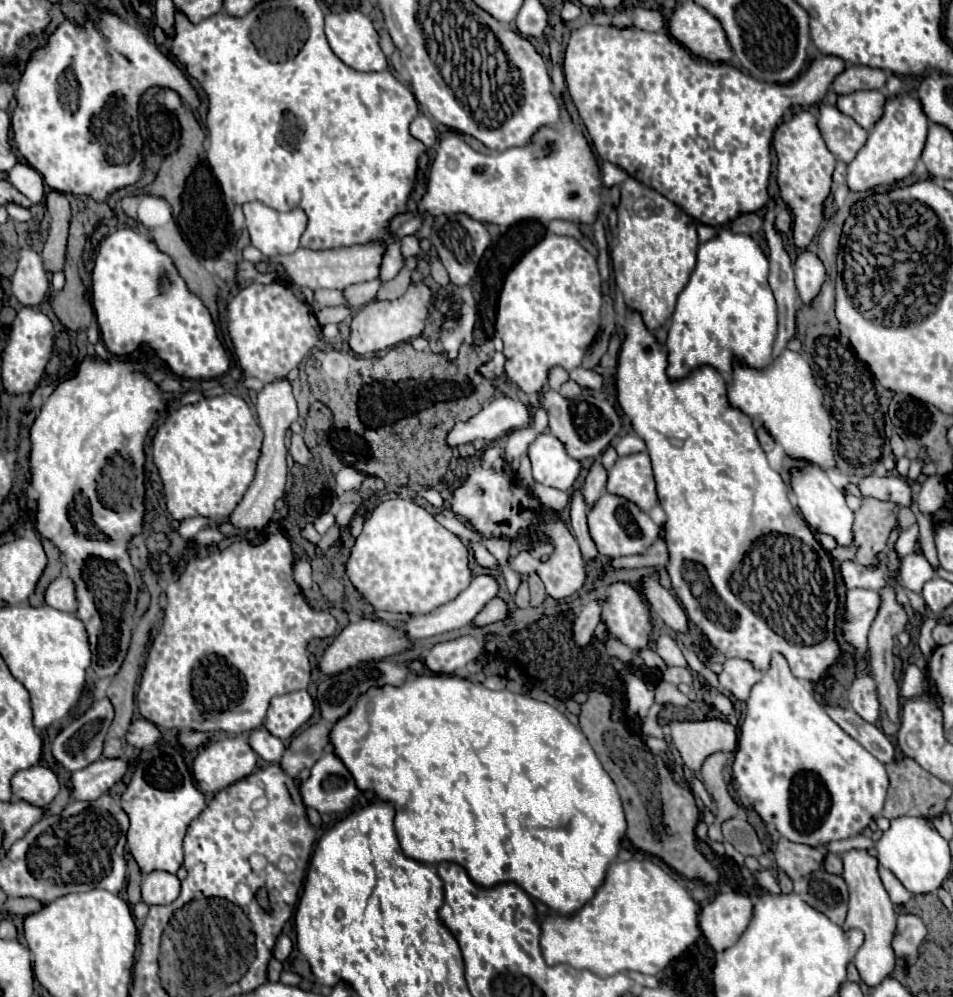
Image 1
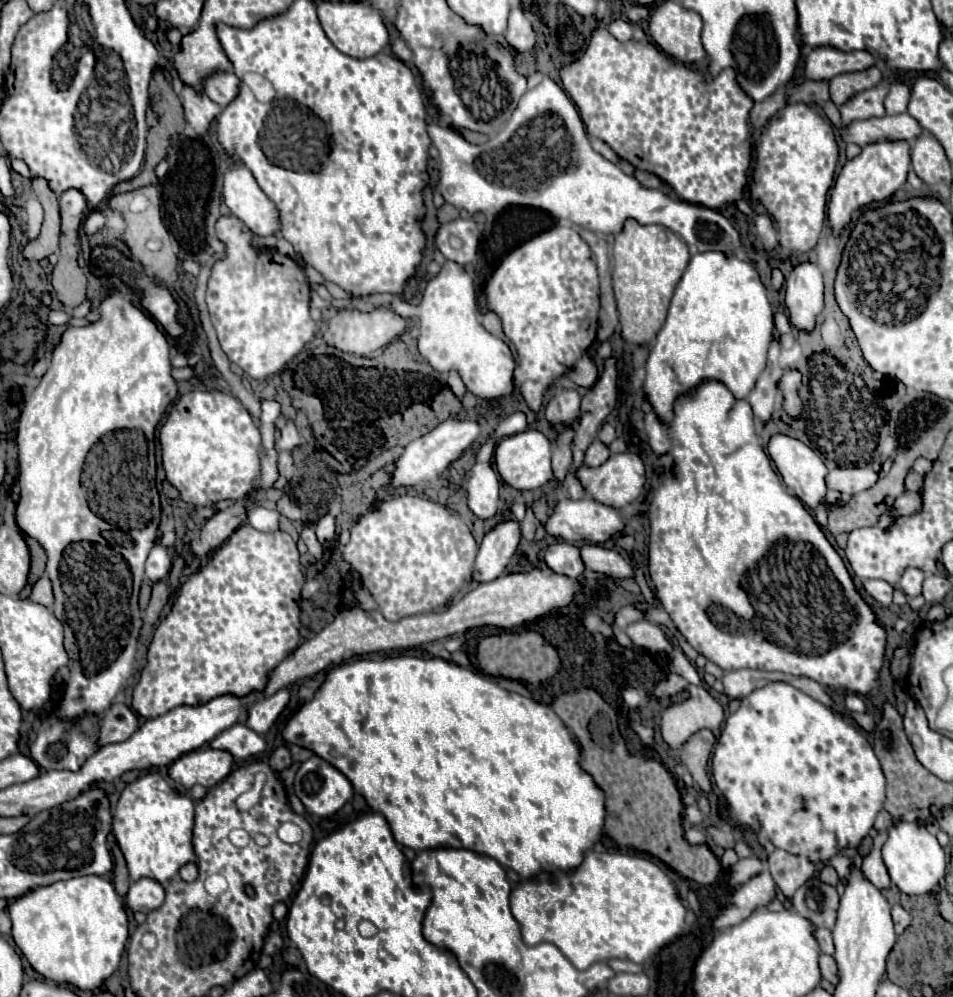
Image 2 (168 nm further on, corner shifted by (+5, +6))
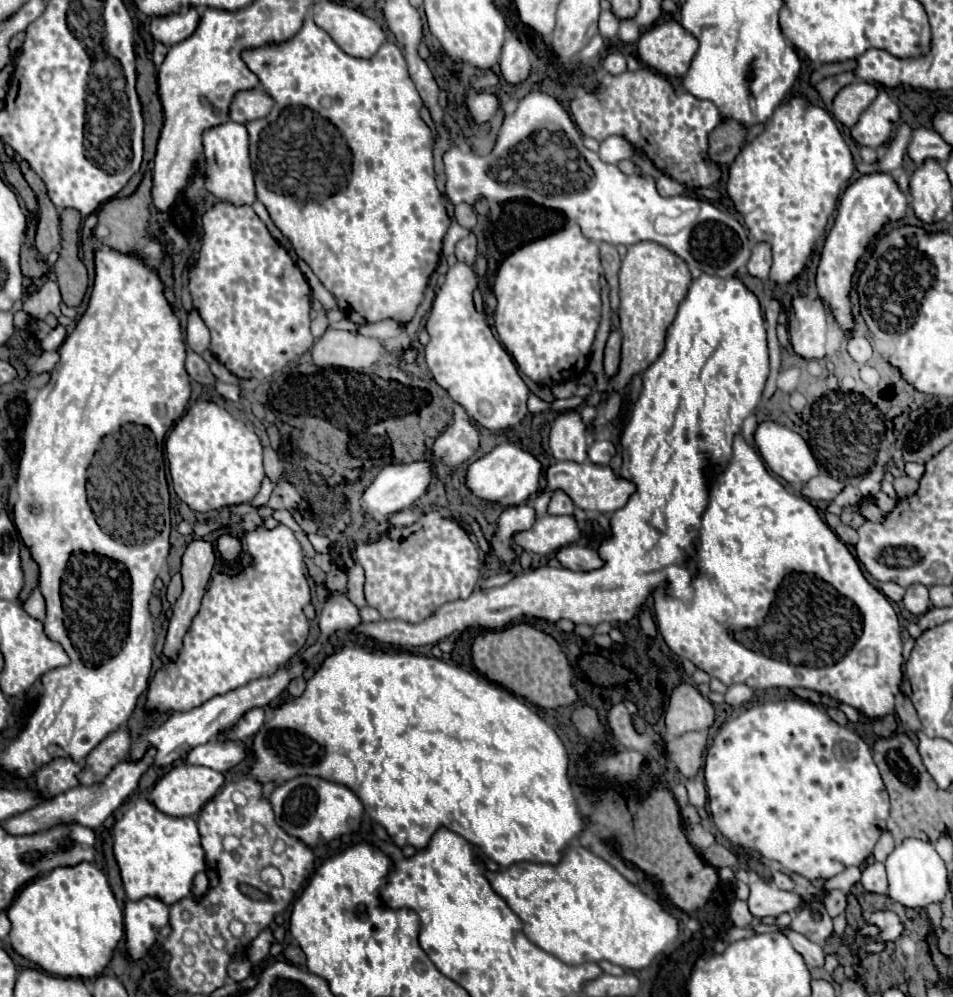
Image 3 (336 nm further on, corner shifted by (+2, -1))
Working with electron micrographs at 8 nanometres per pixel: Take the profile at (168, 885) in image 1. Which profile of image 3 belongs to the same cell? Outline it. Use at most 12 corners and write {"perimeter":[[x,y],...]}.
{"perimeter":[[157,898],[125,904],[129,960],[149,958],[169,924]]}

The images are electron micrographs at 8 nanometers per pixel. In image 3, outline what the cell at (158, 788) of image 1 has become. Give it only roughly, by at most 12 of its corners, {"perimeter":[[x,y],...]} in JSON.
{"perimeter":[[137,798],[113,826],[127,898],[191,896],[195,820]]}

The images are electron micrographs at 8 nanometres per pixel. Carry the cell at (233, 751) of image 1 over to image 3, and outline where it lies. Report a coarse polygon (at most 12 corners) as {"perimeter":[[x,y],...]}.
{"perimeter":[[175,764],[149,792],[167,816],[195,816],[223,774]]}

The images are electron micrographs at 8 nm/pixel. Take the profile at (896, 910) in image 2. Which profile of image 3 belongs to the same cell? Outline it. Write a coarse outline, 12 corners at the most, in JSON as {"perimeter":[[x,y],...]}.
{"perimeter":[[891,910],[873,912],[869,924],[879,928],[885,942],[903,932],[899,916]]}

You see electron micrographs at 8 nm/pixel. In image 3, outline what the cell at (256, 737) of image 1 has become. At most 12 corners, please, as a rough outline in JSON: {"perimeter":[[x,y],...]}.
{"perimeter":[[207,742],[185,764],[225,772],[245,758],[243,742]]}

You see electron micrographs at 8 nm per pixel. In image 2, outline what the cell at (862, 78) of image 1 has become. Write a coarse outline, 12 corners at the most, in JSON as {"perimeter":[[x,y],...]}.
{"perimeter":[[878,65],[836,75],[830,97],[840,107],[852,93],[870,89],[882,79]]}

